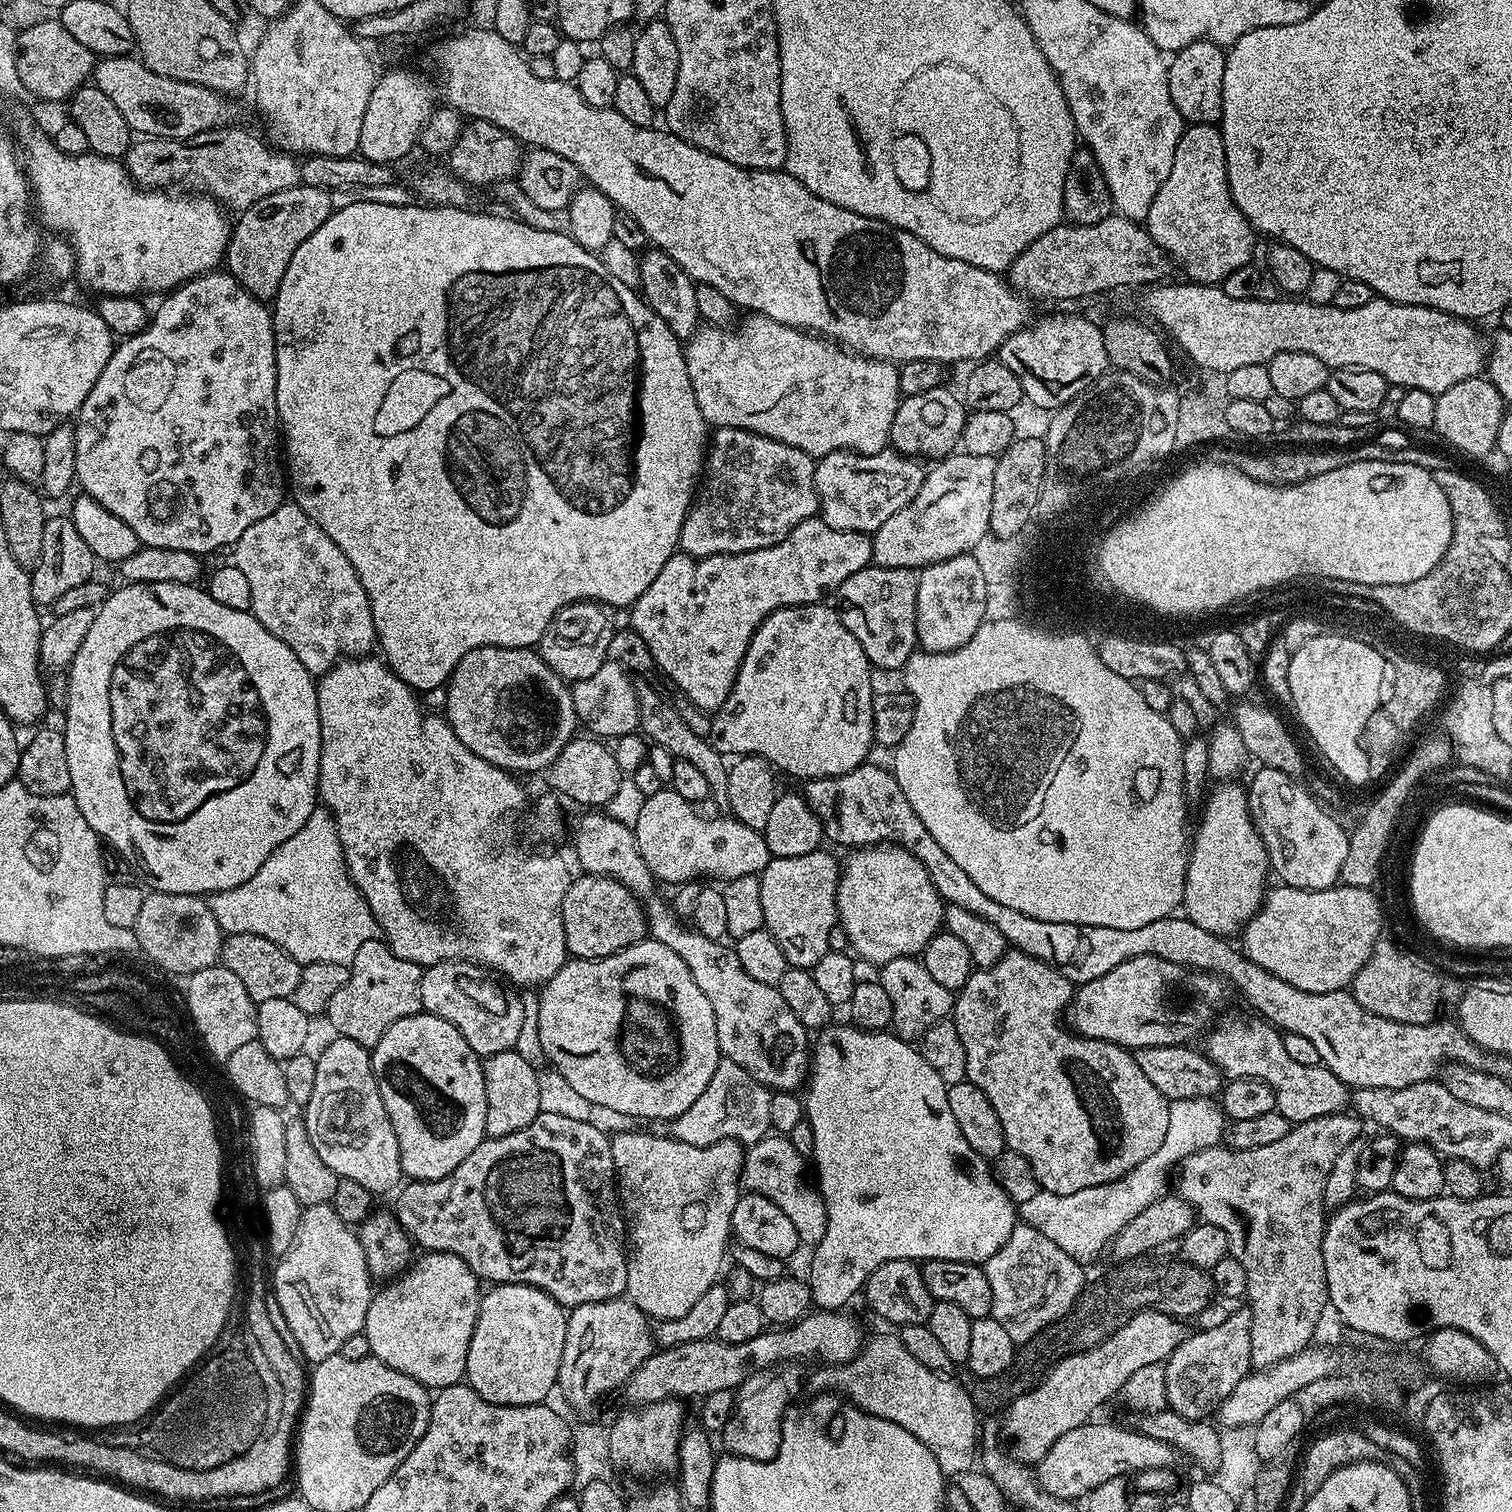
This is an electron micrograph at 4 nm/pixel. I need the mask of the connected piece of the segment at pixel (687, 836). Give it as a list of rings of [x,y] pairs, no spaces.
[[[671,787],[661,788],[658,794],[644,797],[640,821],[634,829],[638,850],[657,881],[679,886],[699,881],[699,876],[713,876],[716,882],[727,882],[742,873],[757,871],[756,859],[762,853],[762,836],[747,831],[742,822],[727,815],[703,820],[697,809]]]

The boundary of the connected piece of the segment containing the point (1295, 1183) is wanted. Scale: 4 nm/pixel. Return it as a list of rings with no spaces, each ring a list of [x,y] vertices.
[[[1351,1111],[1335,1112],[1326,1114],[1322,1118],[1310,1118],[1301,1124],[1294,1124],[1289,1127],[1286,1138],[1274,1142],[1270,1146],[1258,1146],[1254,1150],[1238,1150],[1227,1146],[1217,1146],[1214,1148],[1203,1148],[1194,1154],[1190,1154],[1178,1166],[1178,1175],[1174,1180],[1175,1191],[1184,1199],[1191,1208],[1196,1209],[1199,1219],[1206,1224],[1213,1224],[1226,1234],[1228,1239],[1228,1250],[1231,1256],[1238,1262],[1242,1262],[1242,1270],[1246,1270],[1246,1293],[1247,1307],[1252,1309],[1252,1325],[1250,1326],[1250,1358],[1252,1368],[1269,1368],[1272,1364],[1277,1364],[1280,1360],[1290,1358],[1298,1354],[1303,1348],[1309,1347],[1313,1343],[1314,1328],[1317,1325],[1318,1316],[1322,1310],[1329,1307],[1328,1283],[1326,1282],[1326,1262],[1320,1249],[1320,1244],[1324,1240],[1324,1230],[1326,1227],[1326,1207],[1324,1204],[1323,1190],[1326,1187],[1326,1178],[1330,1175],[1330,1170],[1334,1167],[1335,1159],[1351,1144],[1357,1143],[1361,1139],[1360,1126],[1362,1120],[1360,1116]]]

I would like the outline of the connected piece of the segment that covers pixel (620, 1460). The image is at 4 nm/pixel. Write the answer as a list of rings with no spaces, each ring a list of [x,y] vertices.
[[[667,1399],[626,1408],[608,1428],[611,1467],[632,1476],[652,1476],[648,1478],[673,1471],[678,1466],[678,1442],[686,1426],[681,1404],[677,1399]]]

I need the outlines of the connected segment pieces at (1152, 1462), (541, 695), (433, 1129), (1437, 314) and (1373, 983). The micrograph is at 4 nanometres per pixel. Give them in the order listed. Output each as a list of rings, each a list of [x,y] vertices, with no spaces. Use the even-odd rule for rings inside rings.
[[[1089,1422],[1082,1426],[1074,1426],[1074,1430],[1062,1434],[1050,1450],[1035,1465],[1034,1471],[1040,1485],[1054,1498],[1062,1498],[1073,1502],[1087,1497],[1102,1482],[1118,1476],[1127,1477],[1144,1470],[1175,1469],[1178,1453],[1166,1442],[1158,1438],[1150,1438],[1135,1427],[1123,1428],[1120,1424],[1096,1424]]]
[[[482,646],[470,650],[456,663],[446,687],[448,701],[442,708],[462,746],[506,772],[543,773],[577,735],[569,681],[554,674],[532,648]]]
[[[423,1010],[394,1022],[370,1049],[370,1055],[386,1114],[394,1126],[394,1138],[398,1138],[401,1173],[409,1181],[446,1178],[486,1138],[486,1086],[481,1057],[470,1050],[466,1038],[450,1022]]]
[[[1191,282],[1168,283],[1149,287],[1145,291],[1148,293],[1144,296],[1144,308],[1165,333],[1168,331],[1176,339],[1177,346],[1193,360],[1191,363],[1197,369],[1226,374],[1230,370],[1238,370],[1238,366],[1267,364],[1283,352],[1301,352],[1314,354],[1314,358],[1322,358],[1322,362],[1329,369],[1374,370],[1382,374],[1382,378],[1386,378],[1389,385],[1439,394],[1450,390],[1450,386],[1458,386],[1458,382],[1469,380],[1471,376],[1481,375],[1486,368],[1486,340],[1480,337],[1480,332],[1476,329],[1479,327],[1437,308],[1395,304],[1393,300],[1373,298],[1366,302],[1366,306],[1358,306],[1358,310],[1342,310],[1332,304],[1315,304],[1306,298],[1235,300],[1228,297],[1220,286]]]
[[[1394,941],[1376,942],[1370,958],[1352,979],[1350,991],[1358,1006],[1370,1014],[1403,1024],[1431,1024],[1440,1008],[1440,976],[1426,957],[1406,949]]]

